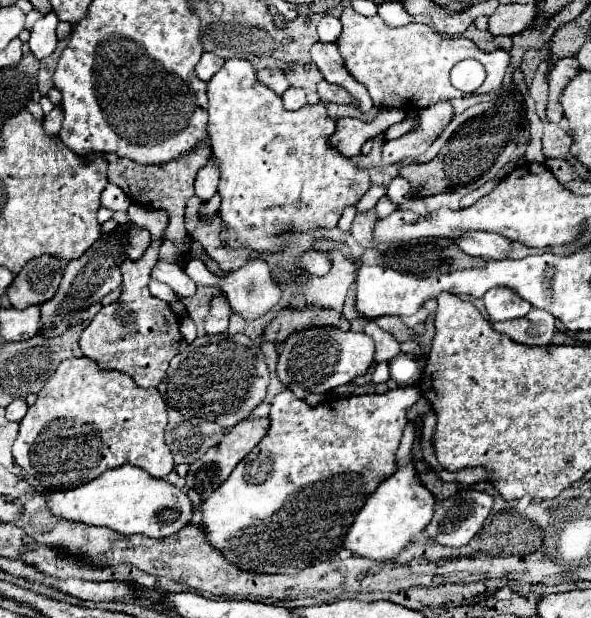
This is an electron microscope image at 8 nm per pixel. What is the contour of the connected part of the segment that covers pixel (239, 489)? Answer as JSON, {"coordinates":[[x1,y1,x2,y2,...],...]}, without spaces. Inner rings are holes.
{"coordinates":[[399,386,387,394,333,398,313,408,284,389,271,404,269,432,265,438,201,506,201,526,209,532,209,542,235,566,263,574,293,574,295,568,299,570,313,562,333,558,343,548,345,532,349,532,361,504,383,482,383,474,387,478,397,470,395,452,407,424,407,408,419,396,413,386]]}

